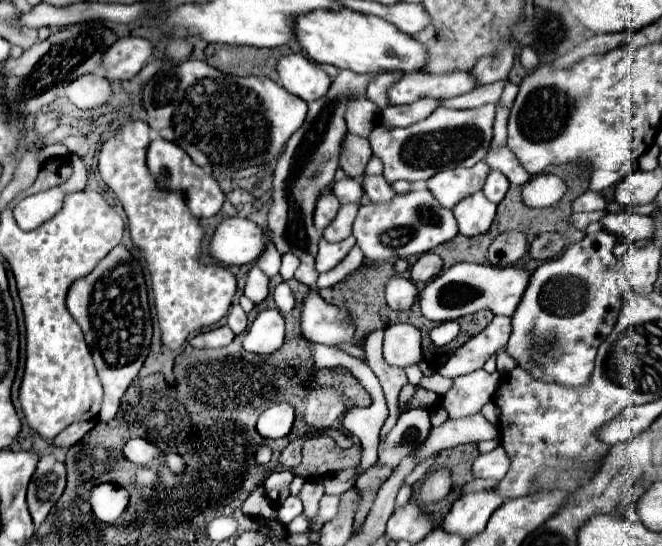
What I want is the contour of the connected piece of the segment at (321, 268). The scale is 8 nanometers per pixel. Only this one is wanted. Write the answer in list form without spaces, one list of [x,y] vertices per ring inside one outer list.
[[[354,236],[338,242],[338,244],[330,244],[326,242],[324,238],[320,240],[320,252],[318,252],[318,258],[316,258],[316,270],[318,272],[328,272],[332,270],[348,252],[350,248],[354,246]]]

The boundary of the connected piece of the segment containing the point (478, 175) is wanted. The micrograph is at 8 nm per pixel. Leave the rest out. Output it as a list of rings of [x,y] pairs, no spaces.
[[[478,162],[472,168],[444,170],[432,176],[432,180],[428,180],[426,186],[444,208],[452,210],[460,200],[472,196],[474,192],[480,192],[484,188],[488,174],[490,166],[486,162]]]

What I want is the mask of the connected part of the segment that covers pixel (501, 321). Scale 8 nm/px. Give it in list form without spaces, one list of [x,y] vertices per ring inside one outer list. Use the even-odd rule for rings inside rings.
[[[494,316],[494,320],[480,334],[462,344],[438,372],[446,378],[456,378],[480,370],[492,354],[496,354],[506,346],[508,338],[510,338],[510,318]]]

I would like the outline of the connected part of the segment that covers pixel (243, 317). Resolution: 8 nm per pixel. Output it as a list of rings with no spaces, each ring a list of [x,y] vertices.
[[[237,304],[228,314],[228,326],[232,328],[234,334],[242,334],[248,327],[248,318],[241,306]]]

